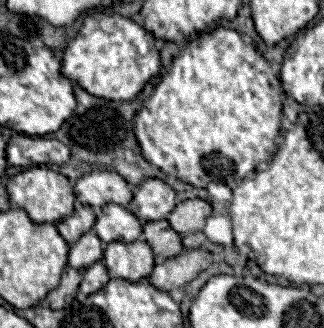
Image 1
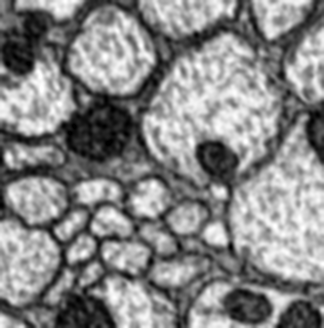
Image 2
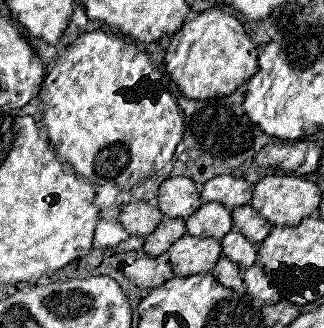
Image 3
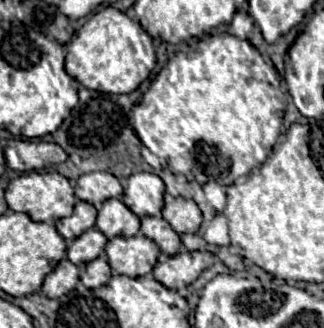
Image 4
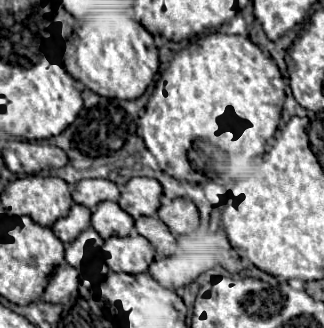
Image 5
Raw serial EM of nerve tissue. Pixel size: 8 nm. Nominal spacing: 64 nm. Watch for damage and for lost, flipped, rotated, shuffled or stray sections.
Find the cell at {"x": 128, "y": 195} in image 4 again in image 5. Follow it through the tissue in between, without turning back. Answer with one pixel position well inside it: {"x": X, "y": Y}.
{"x": 142, "y": 197}

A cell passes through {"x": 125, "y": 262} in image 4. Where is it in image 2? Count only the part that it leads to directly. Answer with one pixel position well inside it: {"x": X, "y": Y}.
{"x": 119, "y": 256}

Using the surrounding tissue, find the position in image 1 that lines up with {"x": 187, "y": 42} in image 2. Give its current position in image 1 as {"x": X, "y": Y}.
{"x": 188, "y": 40}

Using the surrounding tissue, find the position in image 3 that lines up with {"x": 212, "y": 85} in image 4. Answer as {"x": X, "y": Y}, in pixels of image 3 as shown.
{"x": 112, "y": 82}

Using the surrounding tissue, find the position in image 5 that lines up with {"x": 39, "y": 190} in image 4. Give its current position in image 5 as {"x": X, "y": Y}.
{"x": 37, "y": 193}

